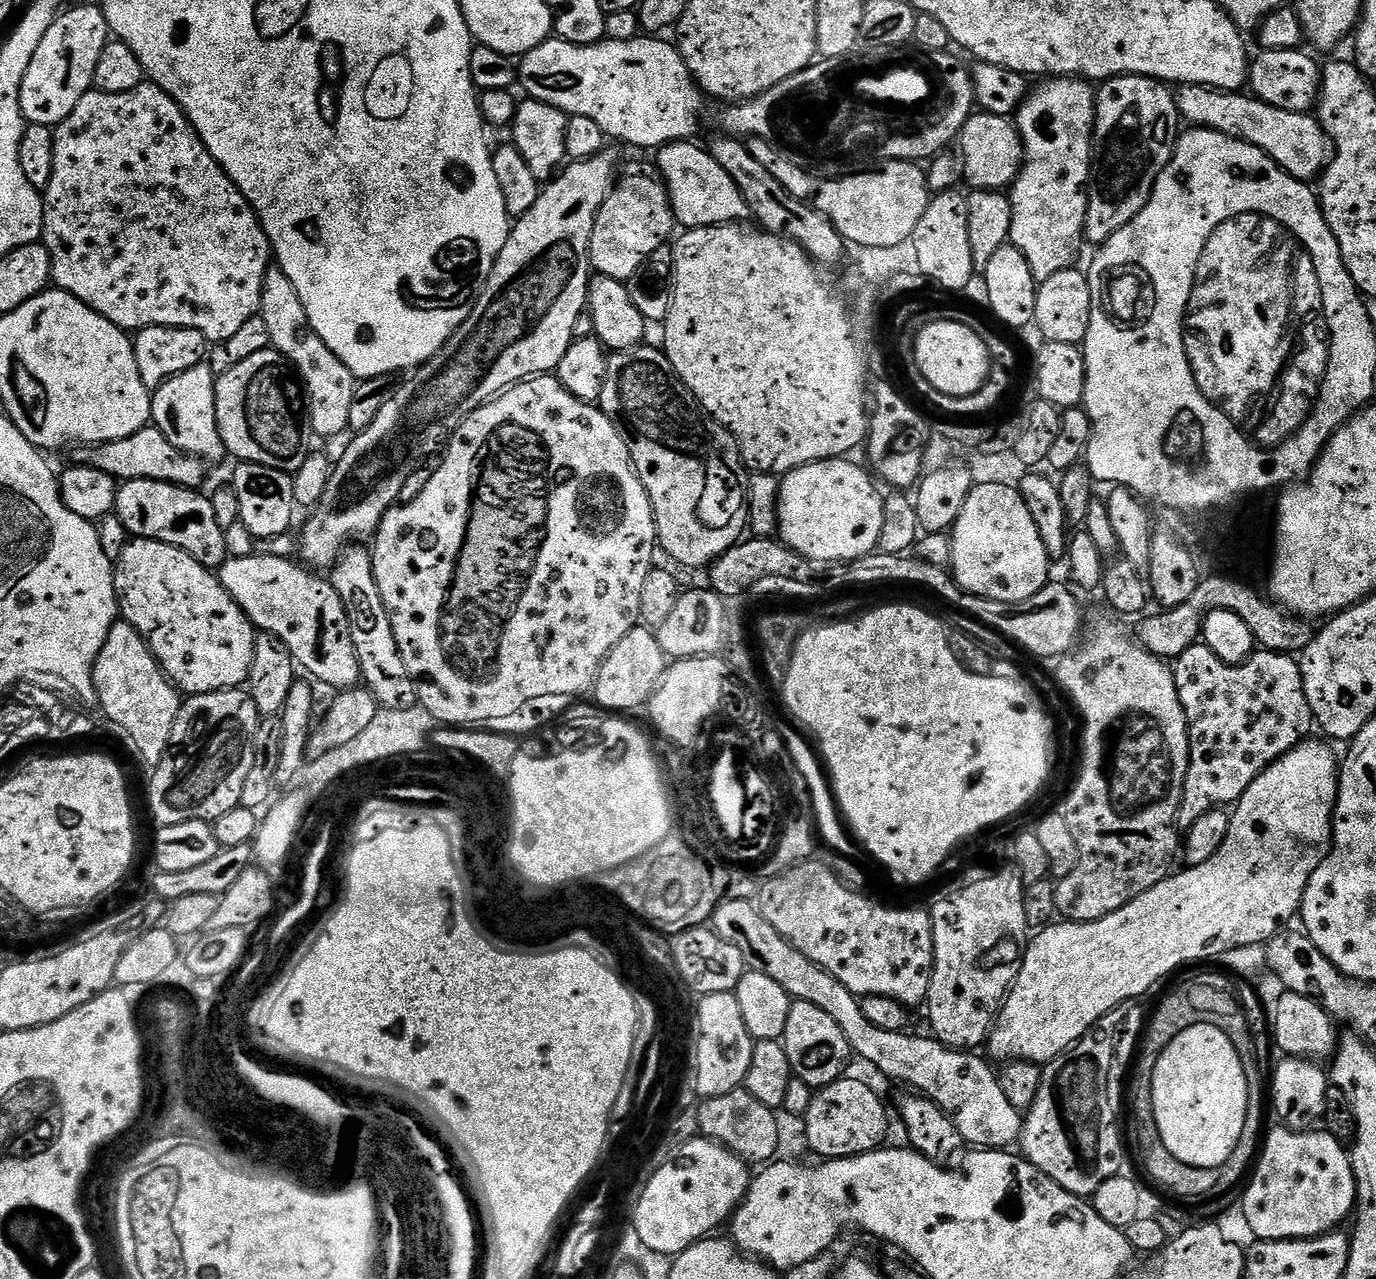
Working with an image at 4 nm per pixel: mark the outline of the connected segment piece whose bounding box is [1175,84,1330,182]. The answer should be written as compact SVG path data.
M1202 84L1183 85L1175 93L1175 98L1176 108L1187 123L1189 120L1197 124L1192 125L1197 129L1211 130L1221 137L1237 136L1237 141L1253 144L1295 180L1315 181L1329 159L1330 141L1315 115L1278 110L1243 91L1217 92Z

